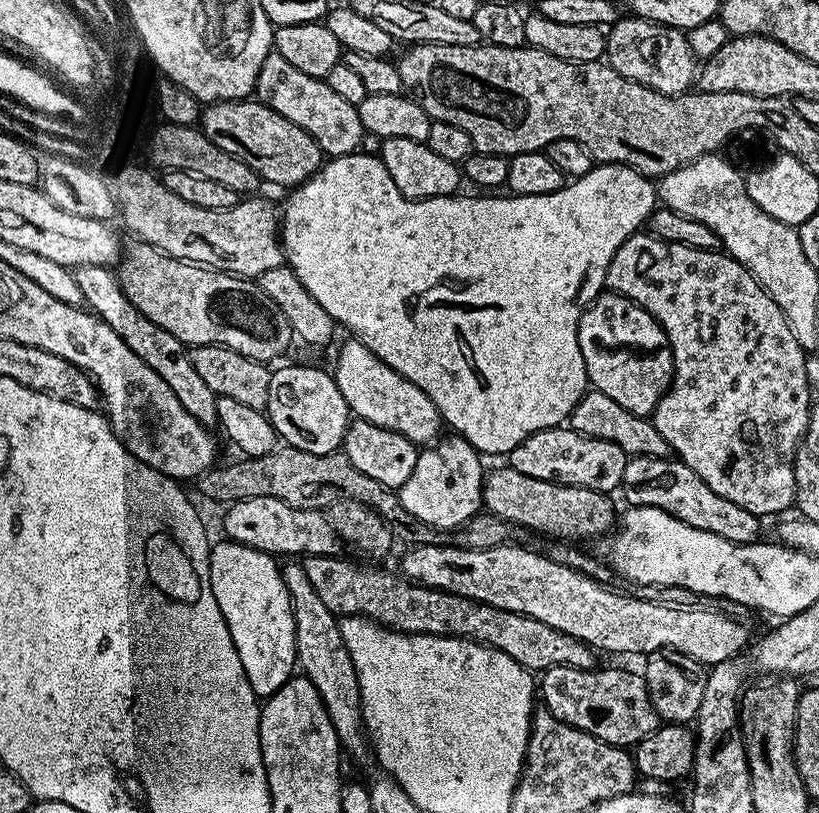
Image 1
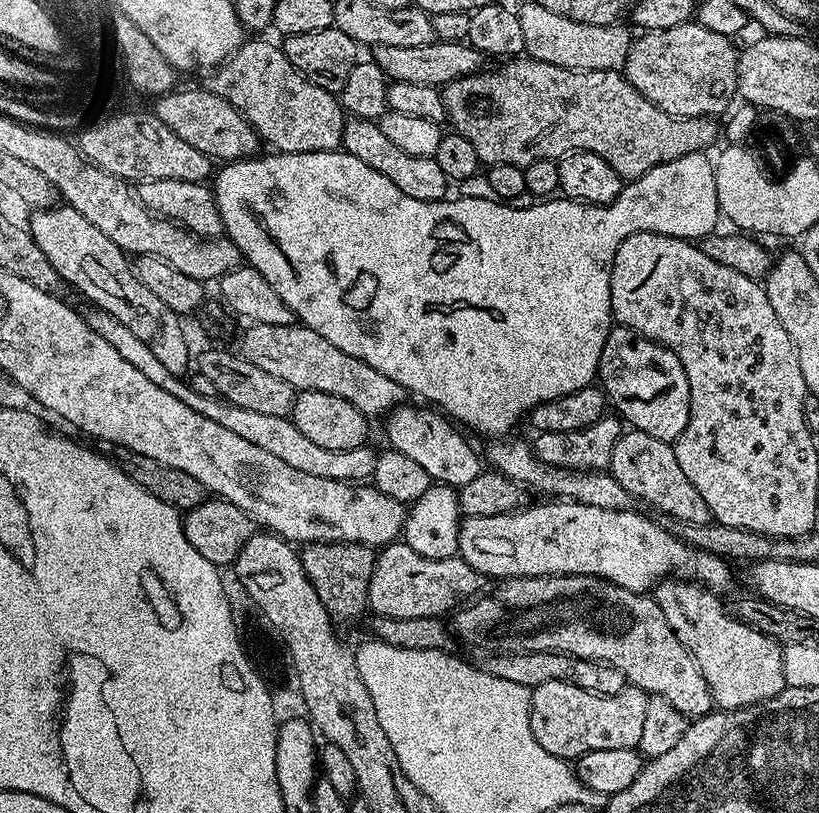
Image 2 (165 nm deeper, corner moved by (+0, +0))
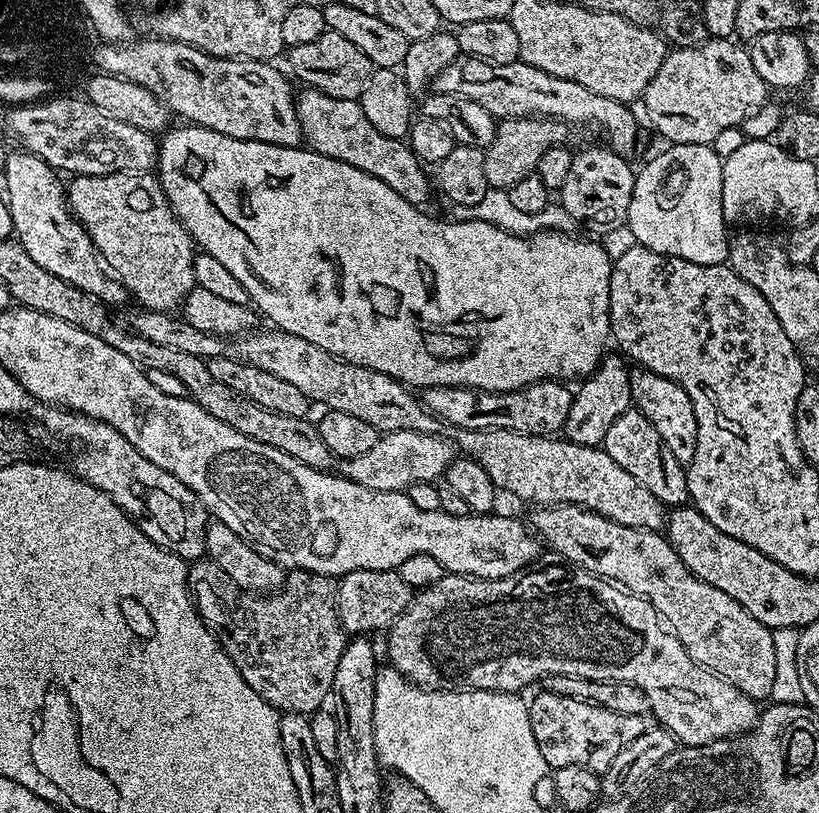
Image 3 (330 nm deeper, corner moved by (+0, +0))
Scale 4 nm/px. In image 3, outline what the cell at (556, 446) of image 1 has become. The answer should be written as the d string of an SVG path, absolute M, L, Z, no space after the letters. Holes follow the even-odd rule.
M605 355L596 371L579 385L580 389L575 389L570 406L570 418L566 418L562 429L563 435L574 444L581 444L587 448L603 445L606 430L610 430L610 426L618 422L623 412L633 407L629 365L623 355L615 355Z

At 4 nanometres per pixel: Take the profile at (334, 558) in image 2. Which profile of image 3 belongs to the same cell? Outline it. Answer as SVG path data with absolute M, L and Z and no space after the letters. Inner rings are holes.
M201 558L191 561L188 570L188 587L191 591L193 601L196 605L197 612L203 618L204 623L211 628L213 634L216 635L220 645L224 648L224 653L231 658L234 666L238 666L238 670L242 674L242 678L246 678L246 682L256 693L266 702L272 704L273 709L285 712L302 712L311 714L321 707L320 704L324 699L333 695L332 683L336 677L338 670L338 660L342 658L344 653L344 645L346 643L346 633L342 625L340 625L340 612L336 608L336 592L338 584L333 577L330 576L315 576L313 572L298 572L293 571L287 577L283 588L279 589L275 594L257 594L247 592L242 586L238 586L238 582L234 582L234 578L230 578L230 574L226 574L226 570L222 570L222 566L218 566L214 561L207 558Z

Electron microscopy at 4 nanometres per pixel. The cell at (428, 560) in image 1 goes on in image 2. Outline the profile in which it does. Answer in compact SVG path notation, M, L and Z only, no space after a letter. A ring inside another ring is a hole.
M393 542L383 545L376 552L374 574L370 574L368 587L368 608L376 611L377 617L443 617L444 612L451 613L471 601L481 591L480 583L480 573L475 572L459 555L437 560L422 558L422 554L414 554L408 544Z

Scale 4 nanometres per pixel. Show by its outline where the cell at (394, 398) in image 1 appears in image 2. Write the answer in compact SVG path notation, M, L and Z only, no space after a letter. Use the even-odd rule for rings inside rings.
M405 402L387 413L387 443L402 454L414 458L414 462L418 462L418 466L422 466L422 470L426 470L426 474L430 474L434 482L446 484L449 488L458 490L466 486L466 482L478 478L482 470L482 456L472 449L471 442L463 436L465 433L439 411L428 406L420 407L424 408L415 408L411 402Z

